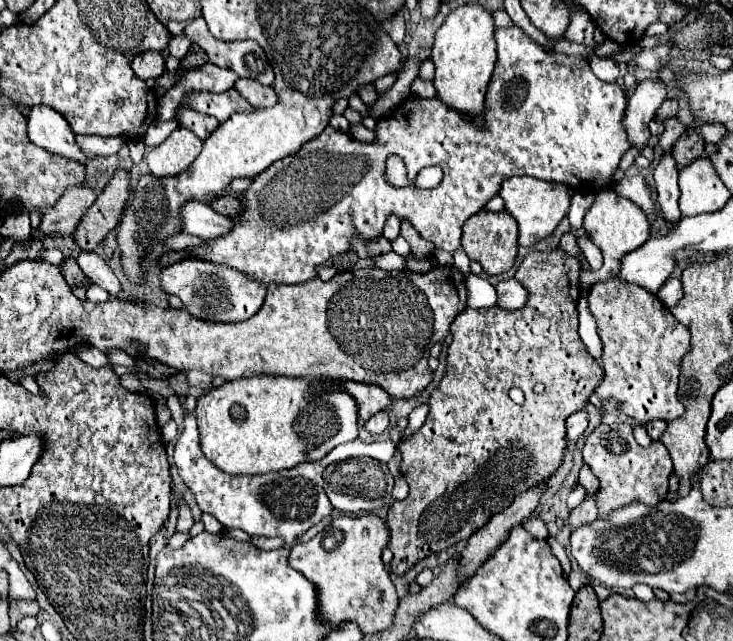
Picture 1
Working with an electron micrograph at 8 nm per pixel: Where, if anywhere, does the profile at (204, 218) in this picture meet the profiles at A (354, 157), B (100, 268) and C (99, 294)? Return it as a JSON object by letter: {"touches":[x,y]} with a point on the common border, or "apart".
{"A":{"touches":[224,234]},"B":"apart","C":"apart"}

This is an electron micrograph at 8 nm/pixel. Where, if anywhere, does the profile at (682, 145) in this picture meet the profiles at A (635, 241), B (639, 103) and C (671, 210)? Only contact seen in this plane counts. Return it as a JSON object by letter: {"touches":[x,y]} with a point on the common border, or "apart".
{"A":"apart","B":"apart","C":{"touches":[675,158]}}

